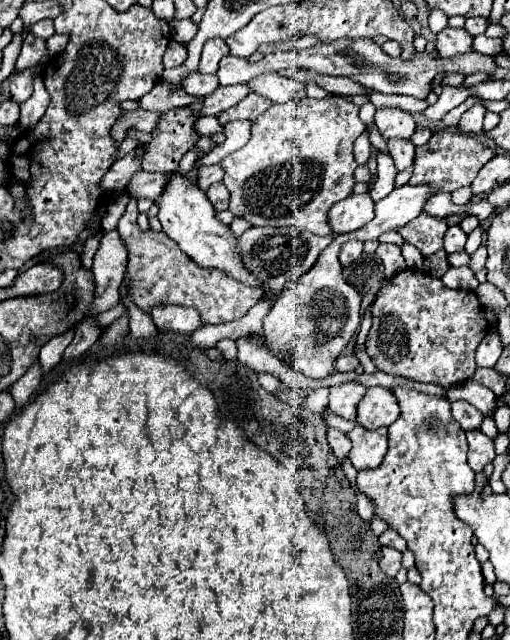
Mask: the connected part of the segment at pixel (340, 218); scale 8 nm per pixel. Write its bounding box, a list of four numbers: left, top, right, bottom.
[329,193,373,235]

